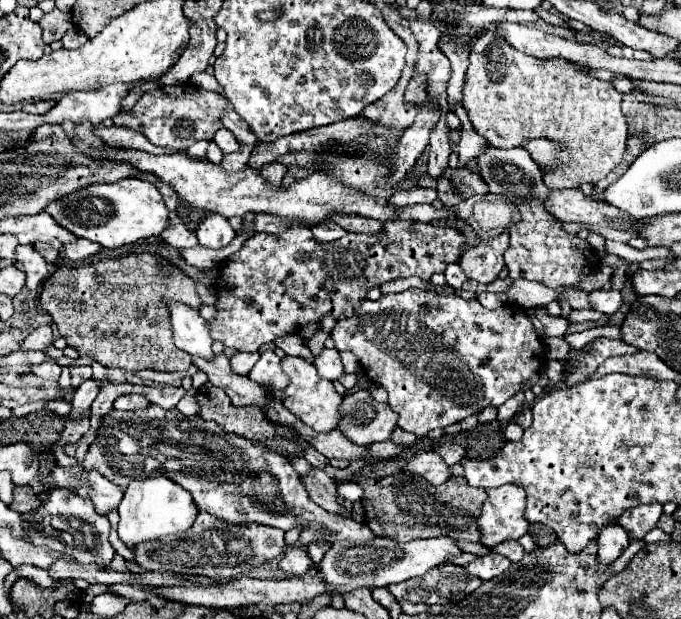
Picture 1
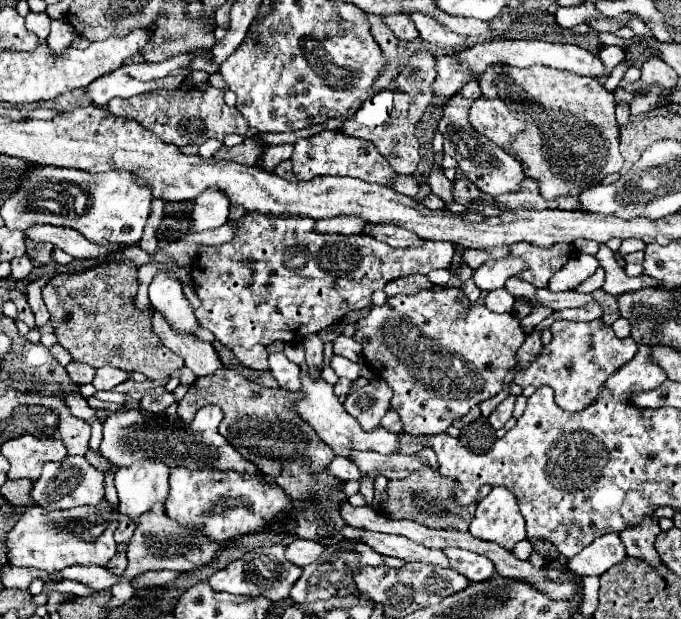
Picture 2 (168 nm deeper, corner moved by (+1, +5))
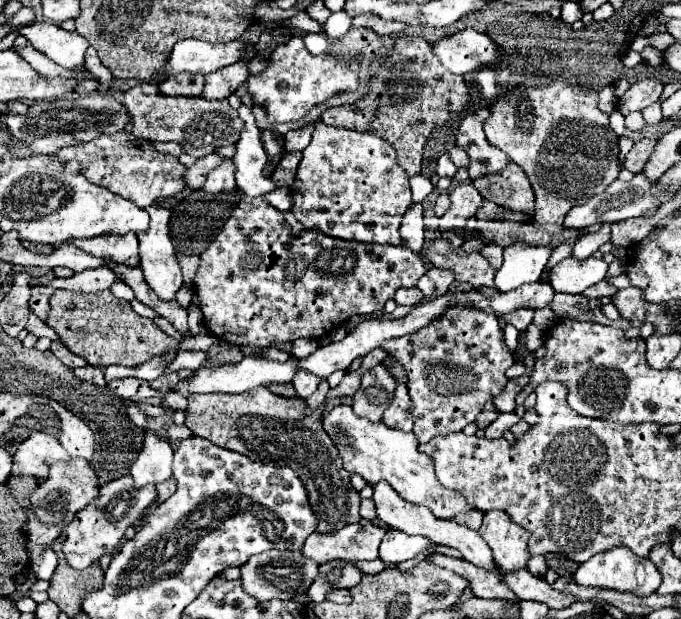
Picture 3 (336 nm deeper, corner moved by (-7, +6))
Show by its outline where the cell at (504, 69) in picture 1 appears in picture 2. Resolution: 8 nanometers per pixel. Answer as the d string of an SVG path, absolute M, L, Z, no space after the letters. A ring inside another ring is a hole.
M492 66L486 74L482 74L480 90L482 98L470 108L470 124L478 134L484 134L490 142L512 154L512 158L522 164L526 178L534 178L538 182L542 198L556 200L558 196L580 196L586 188L600 184L604 176L620 172L624 158L618 150L620 130L614 116L614 94L604 90L594 78L548 66Z

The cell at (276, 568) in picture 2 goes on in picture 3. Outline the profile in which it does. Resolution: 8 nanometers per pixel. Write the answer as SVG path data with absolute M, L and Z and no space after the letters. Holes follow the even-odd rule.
M272 549L268 553L254 555L240 567L240 579L246 593L256 597L258 601L270 601L270 599L294 599L296 595L302 595L308 591L312 581L318 575L318 563L308 561L302 557L300 551L284 551Z

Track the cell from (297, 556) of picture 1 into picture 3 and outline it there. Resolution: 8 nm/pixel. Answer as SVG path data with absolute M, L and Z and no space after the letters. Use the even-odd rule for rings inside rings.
M362 519L360 523L346 525L336 533L312 533L302 547L304 557L316 563L328 563L332 559L346 561L370 561L378 557L378 545L384 537L384 529Z

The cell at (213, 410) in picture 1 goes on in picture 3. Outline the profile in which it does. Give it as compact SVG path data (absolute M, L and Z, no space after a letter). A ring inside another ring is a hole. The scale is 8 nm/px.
M266 387L250 389L248 393L238 393L238 395L230 395L230 393L204 395L204 393L200 393L200 395L188 397L186 427L198 437L204 437L224 449L242 453L254 461L264 461L268 465L270 463L278 465L278 461L286 461L294 469L294 473L304 481L304 487L308 491L308 501L318 519L316 531L334 533L336 529L342 529L344 525L350 525L350 523L356 523L362 519L358 513L360 493L350 485L350 473L342 467L340 455L336 453L336 445L322 427L322 413L324 413L324 405L320 405L310 415L306 415L306 399L274 395Z

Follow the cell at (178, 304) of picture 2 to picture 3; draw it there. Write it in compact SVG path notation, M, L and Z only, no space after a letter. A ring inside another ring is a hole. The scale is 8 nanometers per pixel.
M150 205L146 211L150 213L150 227L148 227L148 231L138 233L138 241L140 241L140 267L144 271L144 279L154 289L154 293L160 299L170 301L170 299L174 299L174 295L182 287L180 265L176 261L176 251L174 251L174 245L172 245L170 235L168 235L170 211L164 209L164 207L158 207L158 205Z

